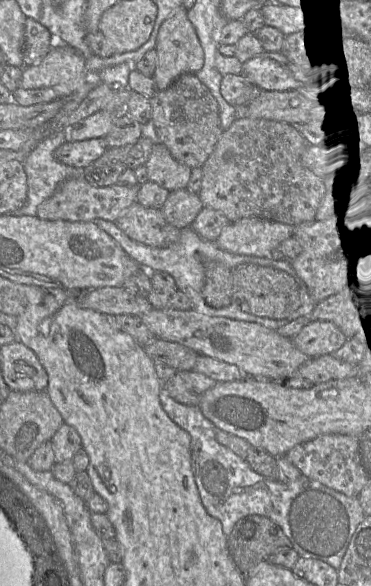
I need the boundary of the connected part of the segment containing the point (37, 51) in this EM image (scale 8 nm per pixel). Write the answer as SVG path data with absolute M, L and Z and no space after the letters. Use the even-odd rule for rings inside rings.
M26 17L23 47L24 66L40 62L52 48L51 33L39 22Z

